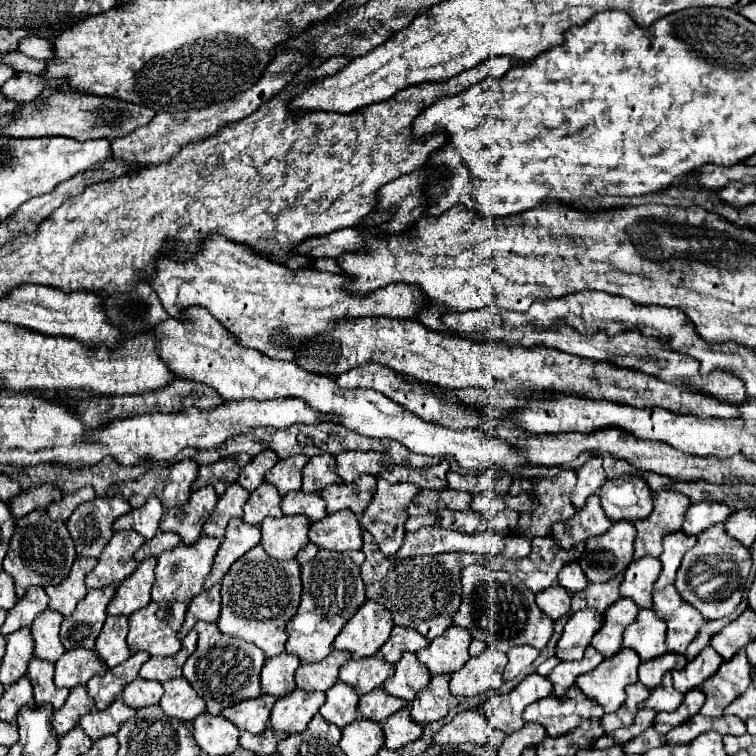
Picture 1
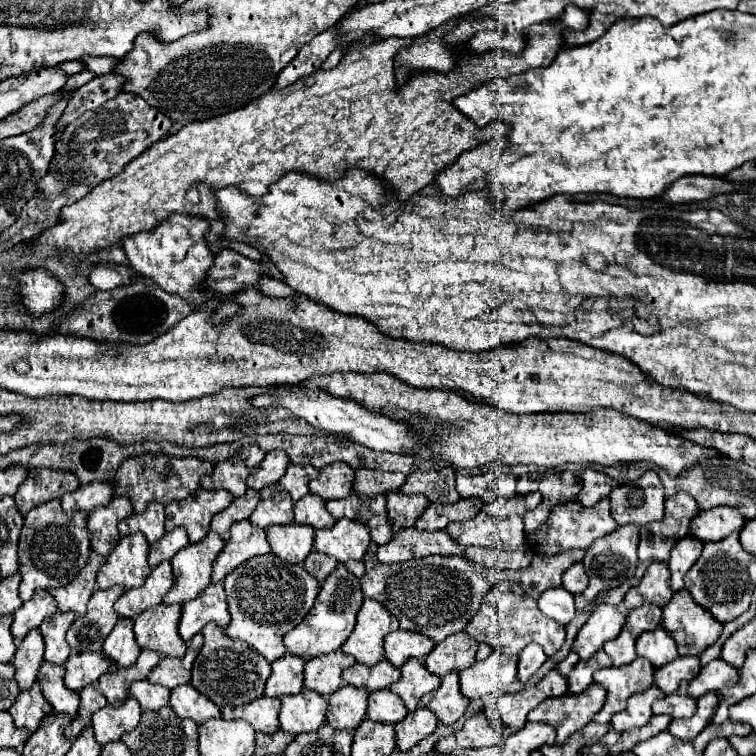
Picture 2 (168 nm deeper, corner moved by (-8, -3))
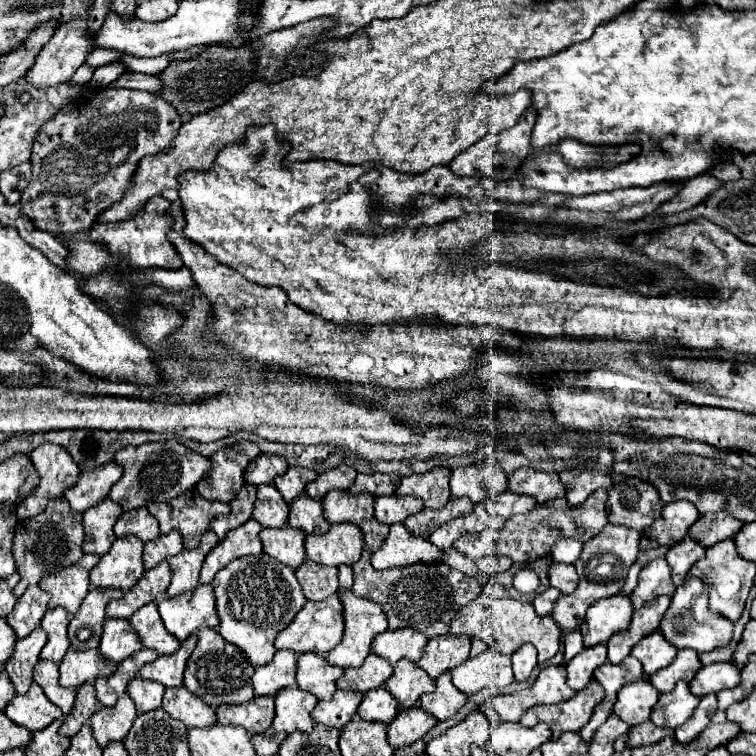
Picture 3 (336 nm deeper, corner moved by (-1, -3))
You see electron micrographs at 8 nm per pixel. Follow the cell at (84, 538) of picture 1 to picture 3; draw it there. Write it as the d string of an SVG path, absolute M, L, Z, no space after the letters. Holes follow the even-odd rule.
M108 497L102 503L88 509L82 517L82 525L84 525L82 551L98 557L108 553L108 549L112 547L112 541L116 539L112 525L120 515L122 515L122 507Z

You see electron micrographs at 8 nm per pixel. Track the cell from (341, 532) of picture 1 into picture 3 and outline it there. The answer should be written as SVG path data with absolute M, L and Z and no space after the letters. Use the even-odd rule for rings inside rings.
M336 523L324 535L306 535L306 557L332 567L354 565L364 549L362 533L352 523Z

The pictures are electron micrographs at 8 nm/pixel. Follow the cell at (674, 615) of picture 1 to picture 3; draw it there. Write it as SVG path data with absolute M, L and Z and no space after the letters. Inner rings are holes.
M686 577L686 581L676 587L676 593L672 595L672 603L666 609L662 621L660 621L660 633L664 639L678 647L678 649L694 649L698 653L714 651L720 647L726 647L732 641L734 623L726 617L720 617L720 613L712 613L708 607L708 589L704 589L704 581L696 577Z

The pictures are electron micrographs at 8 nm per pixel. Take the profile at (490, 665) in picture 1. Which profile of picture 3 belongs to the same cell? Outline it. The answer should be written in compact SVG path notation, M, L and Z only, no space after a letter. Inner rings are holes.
M486 649L478 657L470 657L462 665L450 671L452 683L466 695L480 691L482 687L502 689L514 681L512 663L508 655Z

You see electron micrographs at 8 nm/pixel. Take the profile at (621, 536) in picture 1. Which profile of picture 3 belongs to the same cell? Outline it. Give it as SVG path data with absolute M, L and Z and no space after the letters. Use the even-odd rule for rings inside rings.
M610 523L592 541L584 543L582 555L574 563L574 567L580 575L580 583L574 593L558 599L556 609L552 611L552 619L560 625L562 631L580 629L582 619L592 603L596 603L598 599L604 599L604 597L612 597L622 591L624 581L628 577L628 569L636 561L636 555L640 551L638 545L640 545L640 531L620 527L620 525L610 525Z

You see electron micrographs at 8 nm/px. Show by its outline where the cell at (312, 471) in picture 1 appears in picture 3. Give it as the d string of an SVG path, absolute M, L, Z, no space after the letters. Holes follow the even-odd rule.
M348 465L334 467L334 469L318 475L316 481L308 483L306 485L306 495L312 497L312 499L322 499L332 489L348 489L354 483L356 475L358 475L358 471L348 467Z

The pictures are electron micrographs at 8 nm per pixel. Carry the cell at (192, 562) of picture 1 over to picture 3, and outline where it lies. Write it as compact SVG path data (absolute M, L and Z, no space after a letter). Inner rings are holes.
M206 531L200 539L200 545L196 549L184 549L182 553L168 557L168 565L172 571L172 583L168 587L168 597L176 597L180 593L192 591L198 585L198 575L202 569L202 563L206 555L212 551L212 547L218 545L218 535L212 531Z

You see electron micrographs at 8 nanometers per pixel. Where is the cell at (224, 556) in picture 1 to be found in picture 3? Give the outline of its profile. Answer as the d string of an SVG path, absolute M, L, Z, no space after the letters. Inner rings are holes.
M254 519L246 521L238 529L228 531L228 535L206 555L202 573L200 573L200 585L212 583L214 575L224 569L230 561L244 557L244 555L260 555L262 543L258 533L262 531L262 525Z

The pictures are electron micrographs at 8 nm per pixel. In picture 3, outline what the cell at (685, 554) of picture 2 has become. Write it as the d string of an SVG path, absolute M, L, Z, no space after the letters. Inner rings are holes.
M684 537L680 543L676 543L676 545L672 545L668 549L666 561L668 561L670 569L672 569L672 581L674 581L674 585L680 585L688 577L690 567L700 557L704 557L704 553L706 553L706 549L700 543L692 541L692 537Z

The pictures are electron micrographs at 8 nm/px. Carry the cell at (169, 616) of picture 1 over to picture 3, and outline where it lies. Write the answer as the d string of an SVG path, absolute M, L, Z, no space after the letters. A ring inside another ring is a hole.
M154 601L144 605L144 607L140 607L130 617L130 623L136 629L136 633L140 635L144 647L156 649L160 655L172 655L180 647L180 641L172 633L166 631Z

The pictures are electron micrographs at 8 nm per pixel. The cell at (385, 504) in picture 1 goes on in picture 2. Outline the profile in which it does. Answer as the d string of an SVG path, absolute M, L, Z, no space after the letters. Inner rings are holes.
M399 491L387 493L387 515L391 531L399 533L399 529L411 527L427 505L429 499L425 495L405 495Z

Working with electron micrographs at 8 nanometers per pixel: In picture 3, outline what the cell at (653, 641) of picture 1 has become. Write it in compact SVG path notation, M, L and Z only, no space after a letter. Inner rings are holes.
M658 631L644 637L632 649L632 655L644 665L644 673L648 677L652 673L668 667L674 661L676 653L678 653L678 649L672 649L672 645L668 645L668 641L664 641L664 637L660 637Z

